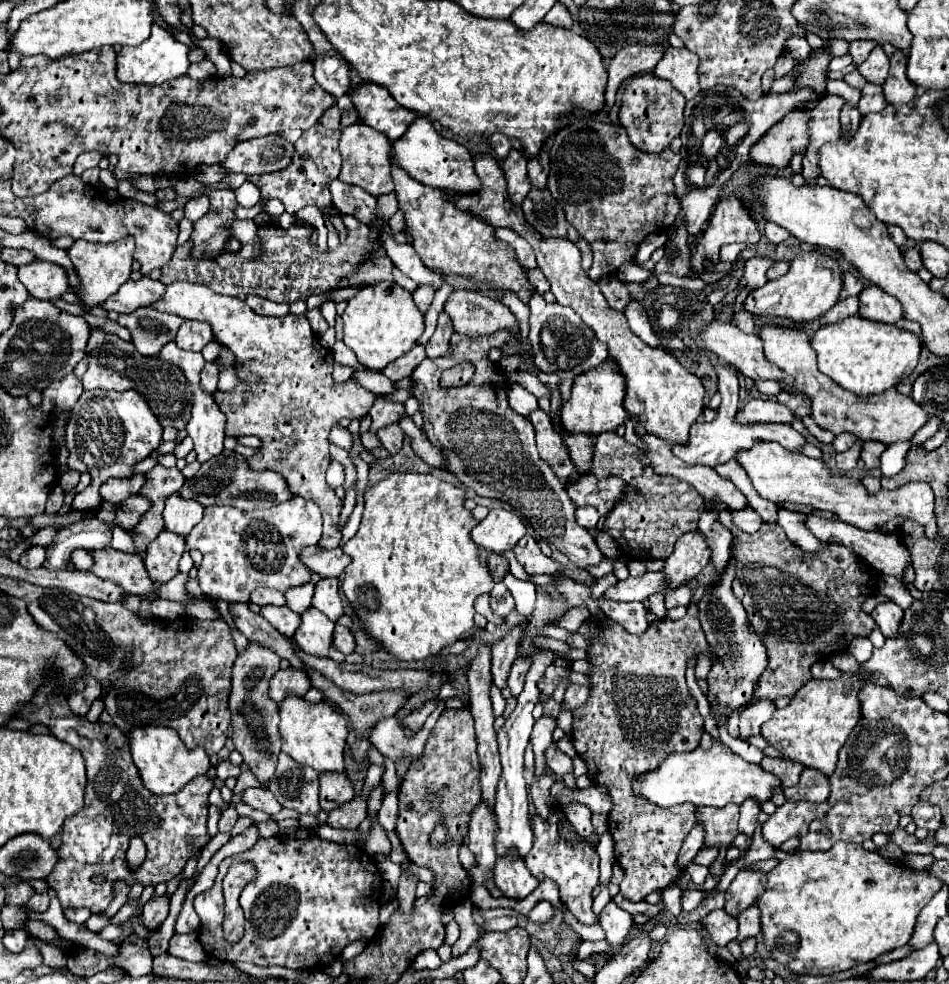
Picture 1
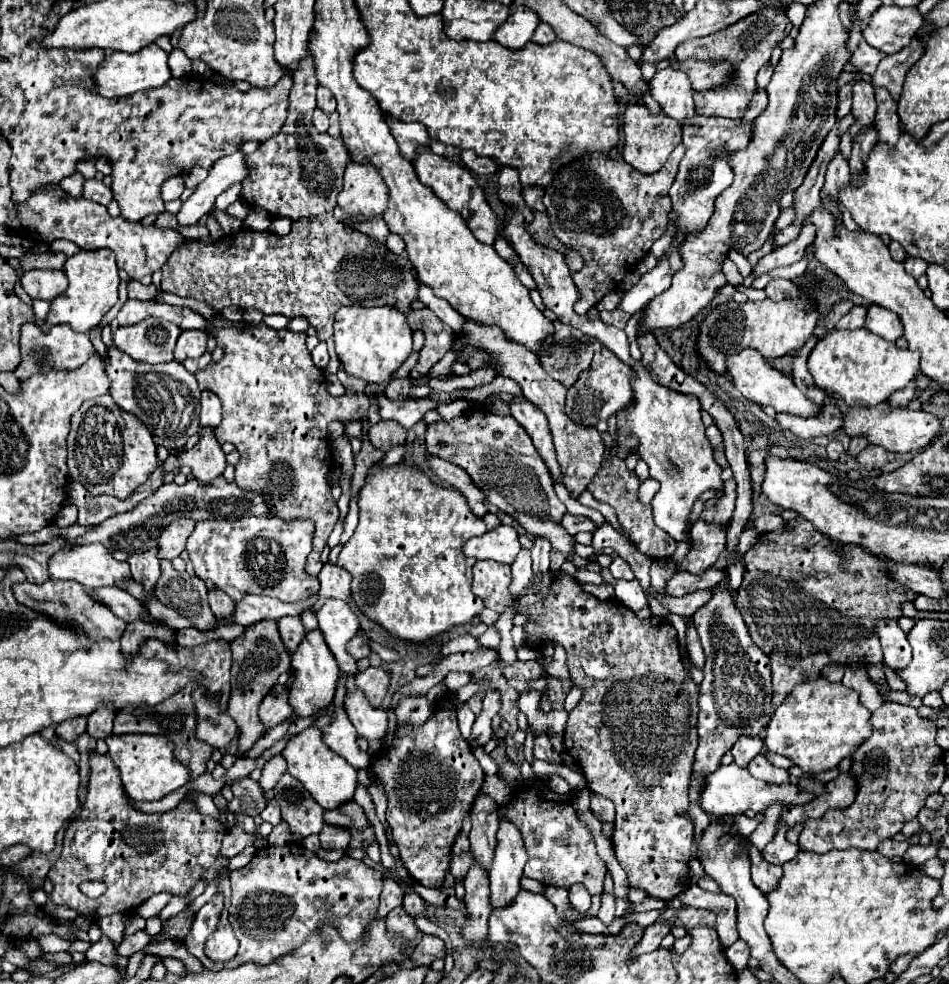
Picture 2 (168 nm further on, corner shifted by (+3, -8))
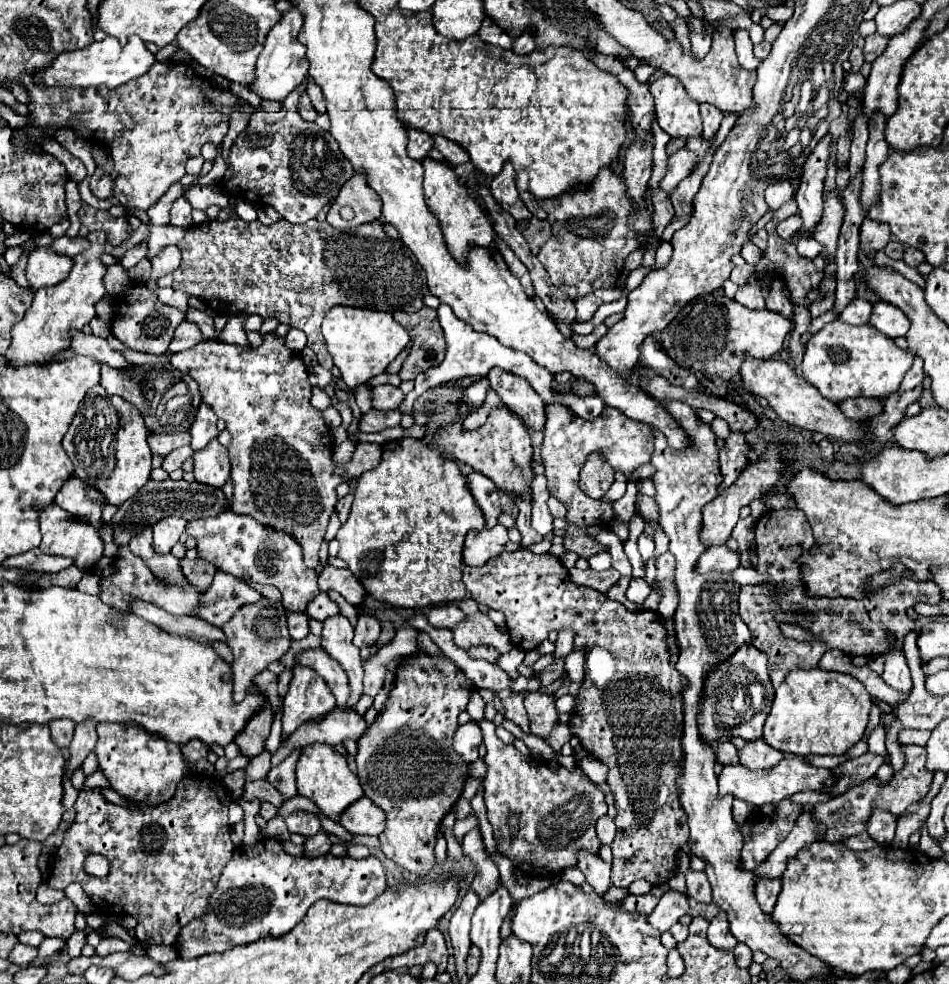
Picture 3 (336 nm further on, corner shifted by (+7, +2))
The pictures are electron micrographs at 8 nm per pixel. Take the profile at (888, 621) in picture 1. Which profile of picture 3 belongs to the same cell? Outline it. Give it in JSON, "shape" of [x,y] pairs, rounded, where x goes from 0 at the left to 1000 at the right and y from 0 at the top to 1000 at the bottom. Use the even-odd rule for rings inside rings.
{"shape":[[[938,661],[934,665],[934,675],[932,675],[932,685],[929,685],[929,691],[944,699],[946,703],[950,705],[959,705],[961,701],[961,691],[959,691],[959,681],[957,681],[957,675],[955,675],[955,669],[950,665],[950,661]]]}

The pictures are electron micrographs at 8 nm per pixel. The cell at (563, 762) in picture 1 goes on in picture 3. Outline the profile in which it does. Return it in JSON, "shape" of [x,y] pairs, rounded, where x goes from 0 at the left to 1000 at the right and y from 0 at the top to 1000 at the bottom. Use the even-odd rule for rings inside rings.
{"shape":[[[540,705],[537,709],[533,709],[529,713],[529,717],[531,717],[531,730],[540,732],[542,736],[546,736],[552,744],[558,744],[556,738],[554,738],[554,722],[552,722],[548,705]]]}

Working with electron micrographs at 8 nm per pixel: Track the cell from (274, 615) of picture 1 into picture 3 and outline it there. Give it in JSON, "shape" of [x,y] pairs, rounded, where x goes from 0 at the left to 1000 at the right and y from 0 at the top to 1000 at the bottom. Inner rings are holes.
{"shape":[[[303,624],[303,640],[308,650],[318,650],[320,646],[325,646],[327,638],[325,638],[325,626],[322,624]]]}

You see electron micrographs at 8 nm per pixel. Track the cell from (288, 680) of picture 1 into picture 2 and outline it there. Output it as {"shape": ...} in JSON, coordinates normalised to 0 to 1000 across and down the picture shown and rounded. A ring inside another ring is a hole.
{"shape":[[[291,697],[280,709],[276,711],[276,717],[272,722],[272,728],[282,740],[289,740],[297,732],[308,728],[308,715],[306,715],[306,699],[303,697]]]}

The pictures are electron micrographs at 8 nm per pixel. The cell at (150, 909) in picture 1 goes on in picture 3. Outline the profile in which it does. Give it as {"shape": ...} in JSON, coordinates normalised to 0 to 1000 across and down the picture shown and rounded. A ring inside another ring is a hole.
{"shape":[[[110,953],[101,961],[101,970],[103,972],[114,972],[114,970],[129,967],[129,965],[137,965],[137,959],[131,957],[131,955],[126,955],[126,953]]]}

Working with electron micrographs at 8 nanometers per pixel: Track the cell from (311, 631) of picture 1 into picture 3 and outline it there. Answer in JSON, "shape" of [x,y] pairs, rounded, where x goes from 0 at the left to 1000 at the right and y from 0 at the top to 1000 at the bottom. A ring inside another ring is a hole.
{"shape":[[[310,677],[310,689],[306,701],[299,707],[299,726],[297,726],[297,752],[303,752],[306,746],[314,742],[320,734],[335,734],[354,720],[352,705],[331,681],[318,681]]]}

